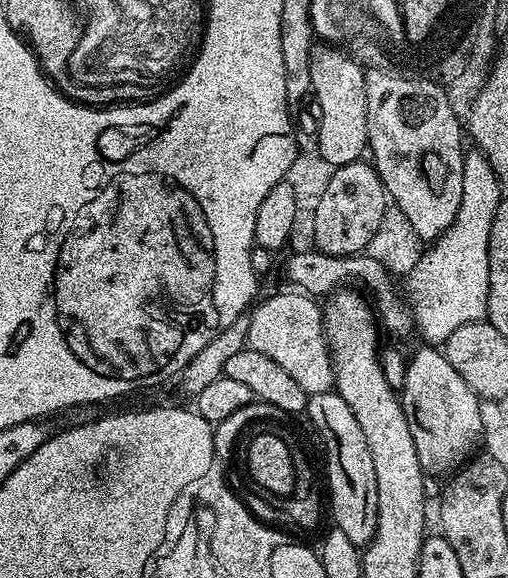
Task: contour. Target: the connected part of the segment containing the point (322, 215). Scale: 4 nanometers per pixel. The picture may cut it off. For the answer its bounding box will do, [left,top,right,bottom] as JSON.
[314,160,388,258]

